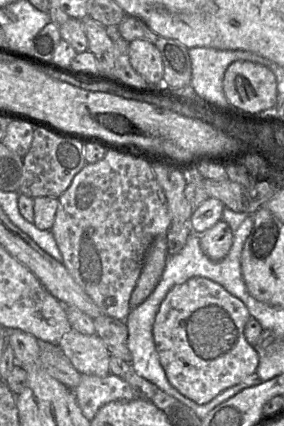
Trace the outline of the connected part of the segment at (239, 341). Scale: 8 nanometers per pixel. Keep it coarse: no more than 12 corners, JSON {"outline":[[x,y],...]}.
{"outline":[[174,286],[153,324],[170,384],[206,404],[254,375],[240,299]]}

